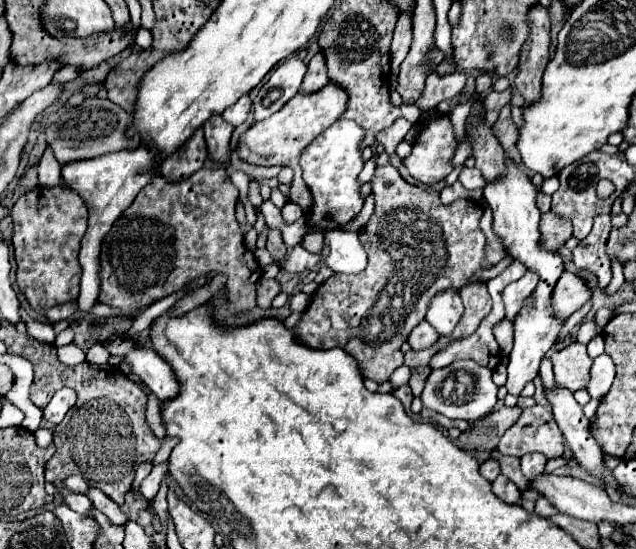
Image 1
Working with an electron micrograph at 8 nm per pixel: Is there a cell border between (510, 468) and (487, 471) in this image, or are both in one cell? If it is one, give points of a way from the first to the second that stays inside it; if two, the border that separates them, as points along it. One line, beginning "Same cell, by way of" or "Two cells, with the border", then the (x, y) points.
Two cells, with the border (492, 458), (496, 459), (499, 462), (501, 474)

